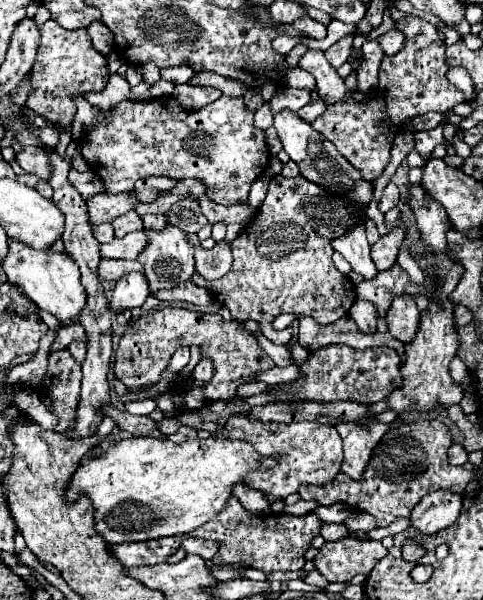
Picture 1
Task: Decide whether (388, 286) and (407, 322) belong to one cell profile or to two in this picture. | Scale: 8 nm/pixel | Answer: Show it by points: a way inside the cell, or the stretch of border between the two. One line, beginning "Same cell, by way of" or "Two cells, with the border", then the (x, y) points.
Two cells, with the border (384, 317), (386, 316), (386, 312), (390, 309), (390, 304), (391, 301), (394, 300), (394, 296), (415, 296)

